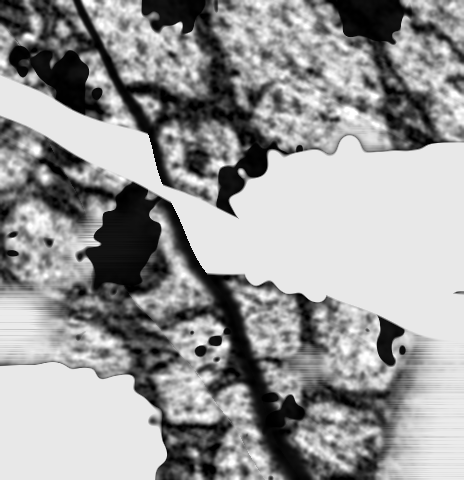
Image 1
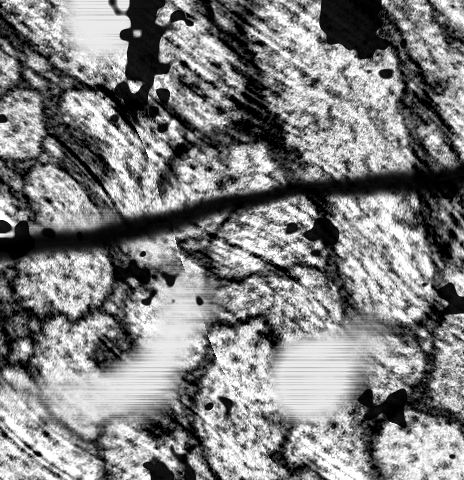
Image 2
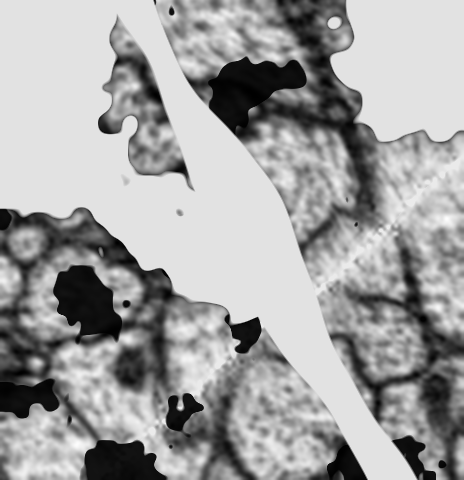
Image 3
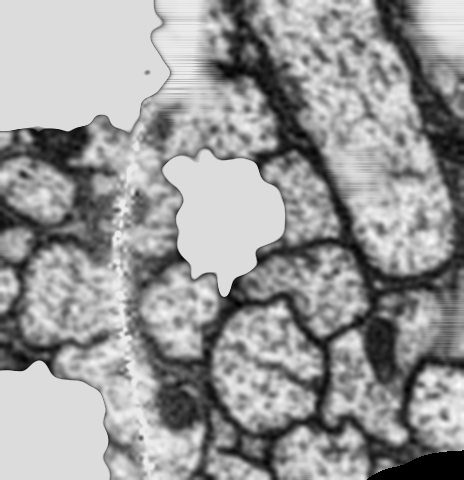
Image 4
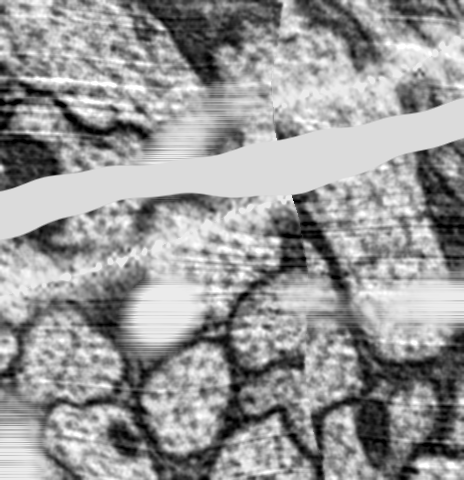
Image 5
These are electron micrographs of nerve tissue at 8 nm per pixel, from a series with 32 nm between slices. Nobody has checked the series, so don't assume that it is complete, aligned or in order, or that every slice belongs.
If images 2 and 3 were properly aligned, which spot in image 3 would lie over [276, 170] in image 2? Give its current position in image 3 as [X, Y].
[350, 158]

